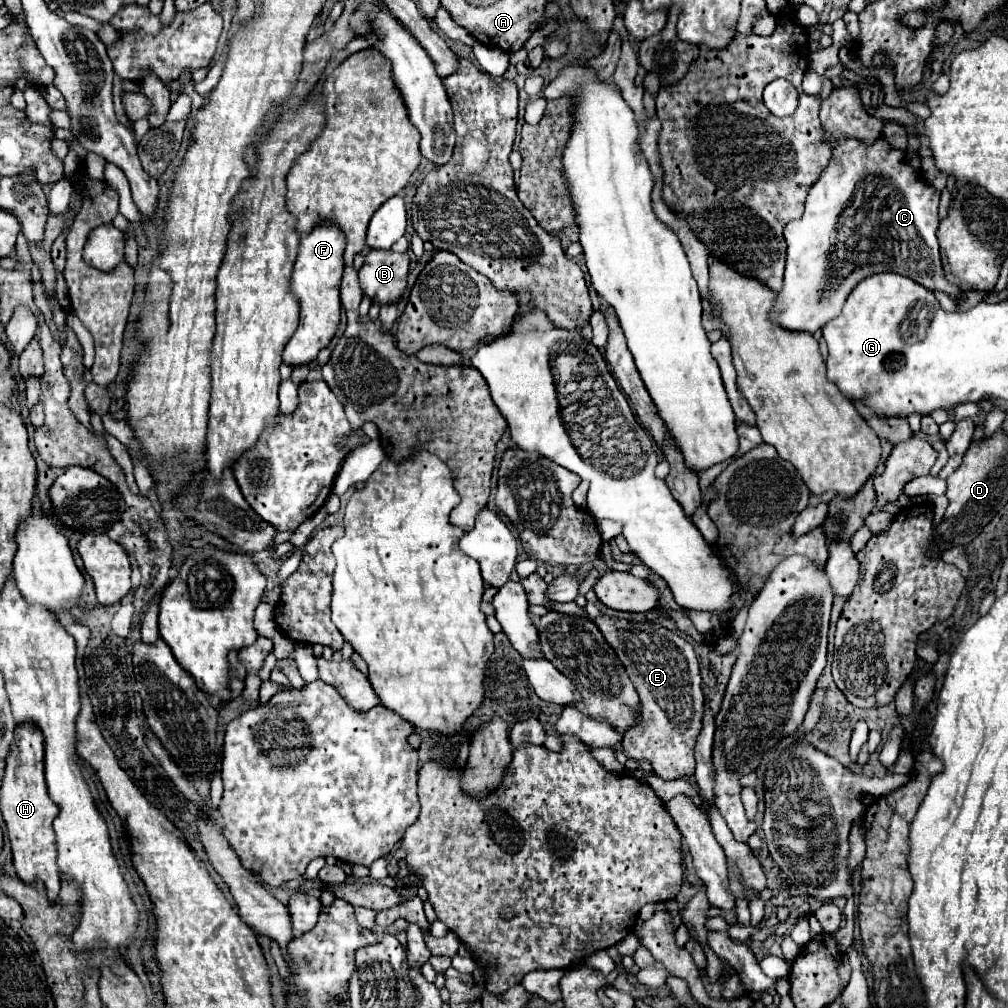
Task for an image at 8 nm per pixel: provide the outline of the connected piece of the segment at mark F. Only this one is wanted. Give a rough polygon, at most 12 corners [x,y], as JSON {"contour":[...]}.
{"contour":[[318,223],[300,239],[300,325],[284,363],[328,347],[340,323],[346,237]]}

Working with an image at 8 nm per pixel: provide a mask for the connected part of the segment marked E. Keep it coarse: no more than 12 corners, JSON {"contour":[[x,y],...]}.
{"contour":[[594,623],[640,695],[626,755],[694,775],[706,703],[692,645],[660,625]]}

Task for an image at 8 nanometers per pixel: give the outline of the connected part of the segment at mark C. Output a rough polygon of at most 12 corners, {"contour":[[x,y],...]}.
{"contour":[[840,137],[786,225],[772,319],[814,333],[862,279],[960,301],[940,191],[882,137]]}

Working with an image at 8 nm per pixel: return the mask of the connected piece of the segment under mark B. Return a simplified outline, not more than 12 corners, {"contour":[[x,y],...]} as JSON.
{"contour":[[372,249],[358,273],[372,303],[396,303],[408,253]]}

